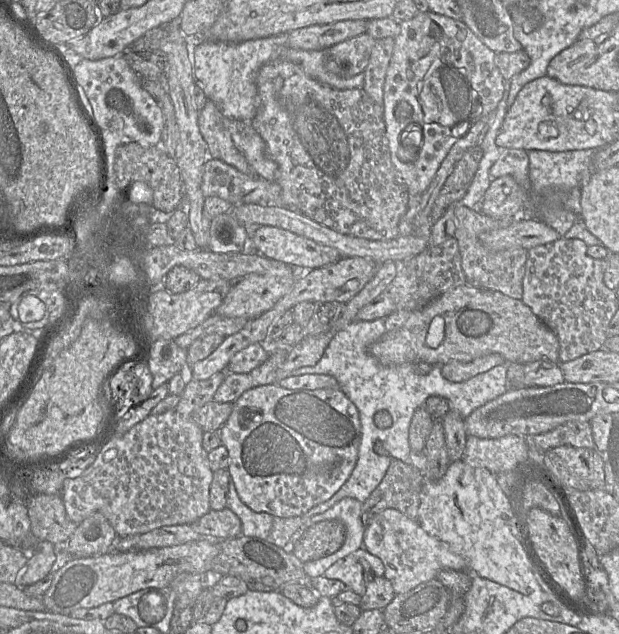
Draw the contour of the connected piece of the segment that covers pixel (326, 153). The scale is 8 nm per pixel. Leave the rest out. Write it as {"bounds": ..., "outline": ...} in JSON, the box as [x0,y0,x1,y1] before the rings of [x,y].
{"bounds":[251,60,409,241],"outline":[[[272,60],[264,64],[259,69],[255,81],[258,109],[255,117],[251,120],[251,126],[262,137],[266,145],[267,154],[278,165],[275,182],[281,187],[282,207],[296,210],[305,217],[341,234],[375,241],[392,240],[401,236],[399,224],[408,208],[409,193],[403,179],[391,161],[383,118],[383,107],[375,103],[363,88],[334,89],[309,77],[299,65],[289,61]]]}

